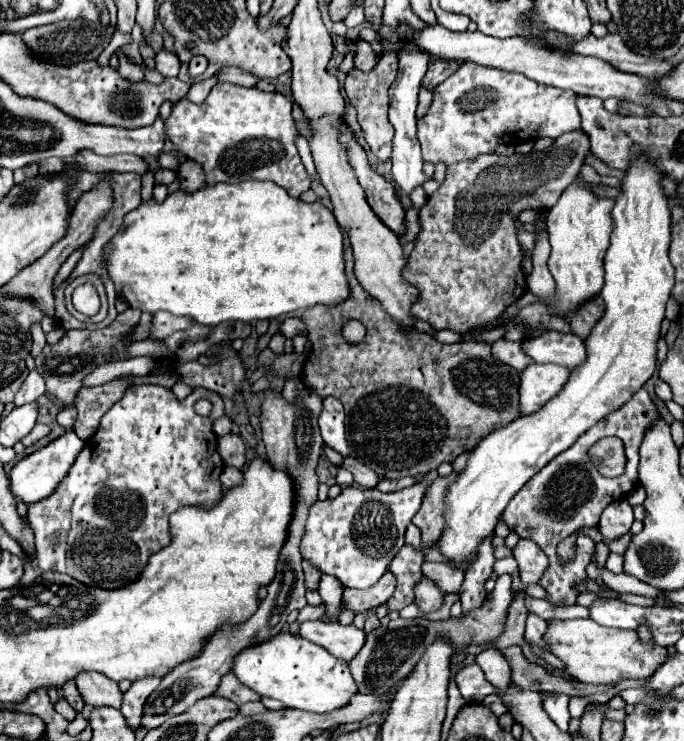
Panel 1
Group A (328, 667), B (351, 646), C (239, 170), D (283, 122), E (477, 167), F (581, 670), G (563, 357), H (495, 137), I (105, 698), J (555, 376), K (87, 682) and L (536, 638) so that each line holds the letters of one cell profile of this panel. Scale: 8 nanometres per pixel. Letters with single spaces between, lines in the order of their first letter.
A
B
C D
E
F
G
H
I K
J
L

